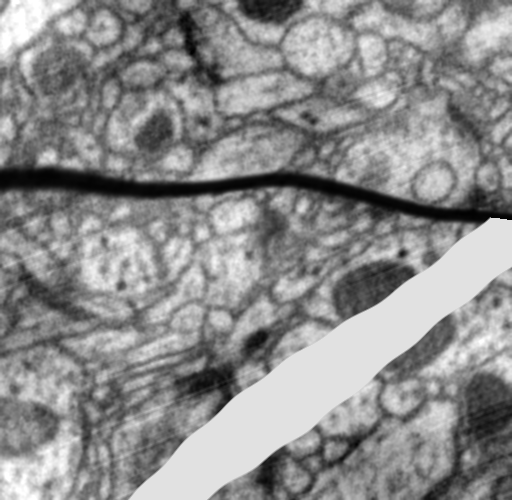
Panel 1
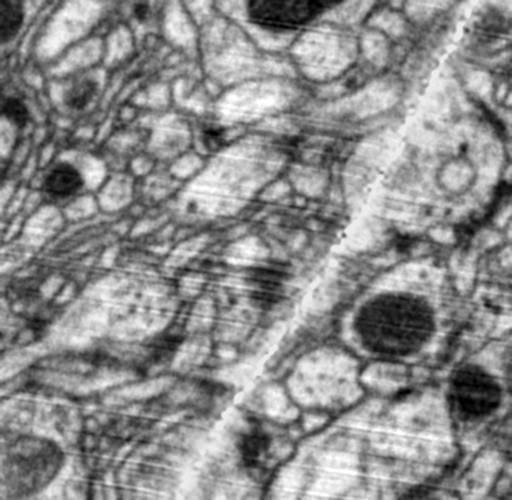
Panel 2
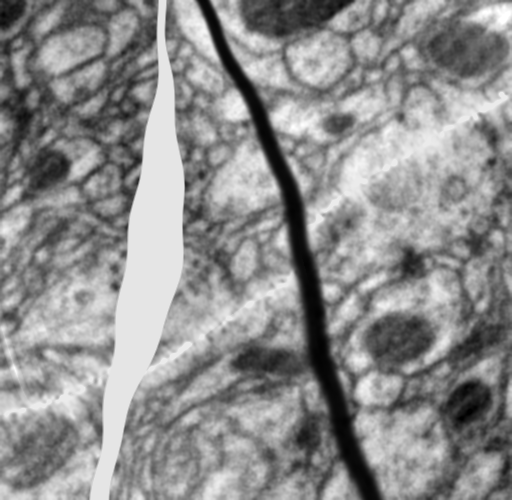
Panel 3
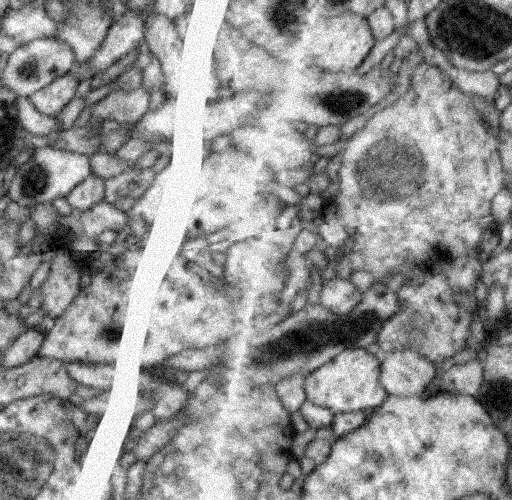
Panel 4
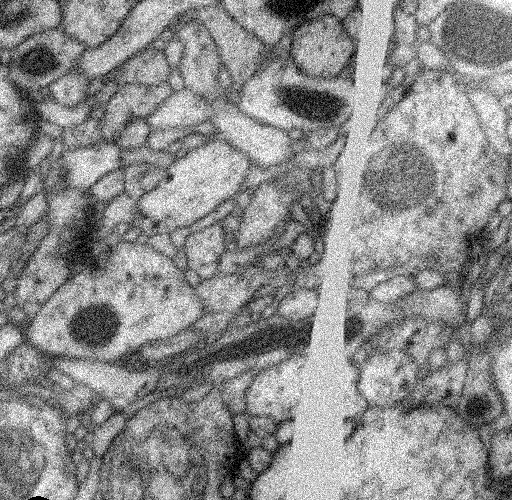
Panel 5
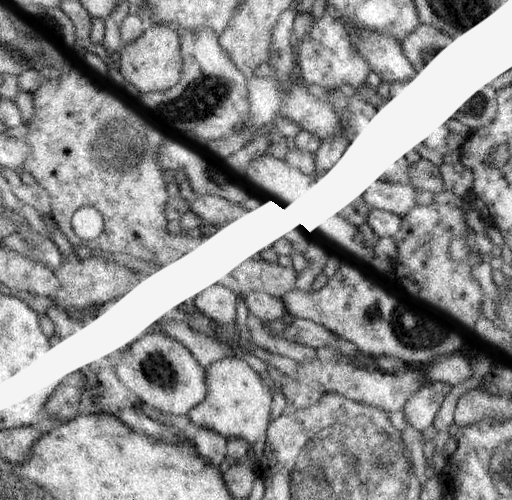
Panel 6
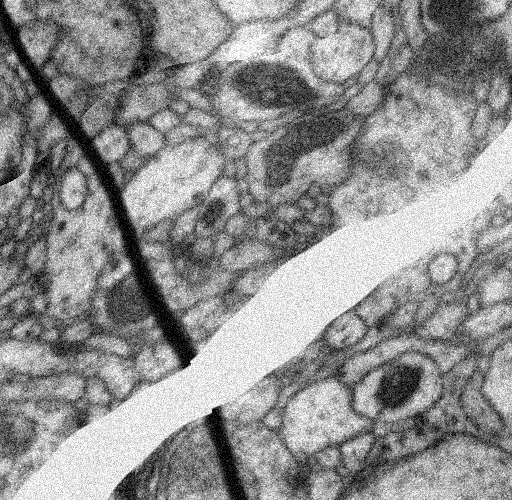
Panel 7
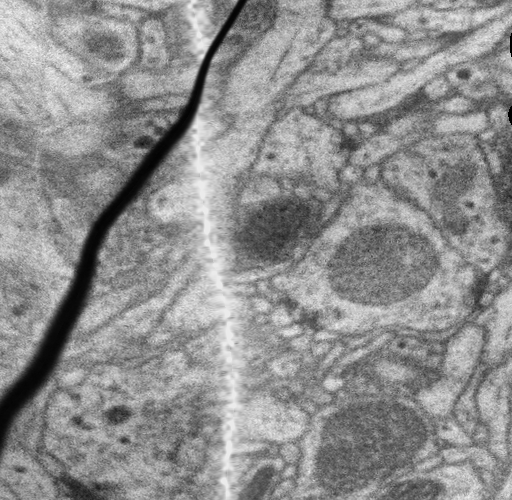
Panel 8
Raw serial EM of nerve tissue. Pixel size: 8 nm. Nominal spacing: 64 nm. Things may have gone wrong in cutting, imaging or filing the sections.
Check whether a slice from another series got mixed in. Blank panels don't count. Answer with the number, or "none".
8

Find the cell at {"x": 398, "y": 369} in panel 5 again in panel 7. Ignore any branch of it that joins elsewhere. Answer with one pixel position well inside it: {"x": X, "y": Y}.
{"x": 401, "y": 389}

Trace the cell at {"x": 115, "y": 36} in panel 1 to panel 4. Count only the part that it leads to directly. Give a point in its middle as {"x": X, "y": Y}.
{"x": 85, "y": 29}

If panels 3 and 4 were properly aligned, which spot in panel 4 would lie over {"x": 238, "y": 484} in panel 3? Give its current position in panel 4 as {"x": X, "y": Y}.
{"x": 227, "y": 488}

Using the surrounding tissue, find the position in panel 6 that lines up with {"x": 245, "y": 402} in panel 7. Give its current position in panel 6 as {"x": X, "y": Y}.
{"x": 299, "y": 380}

